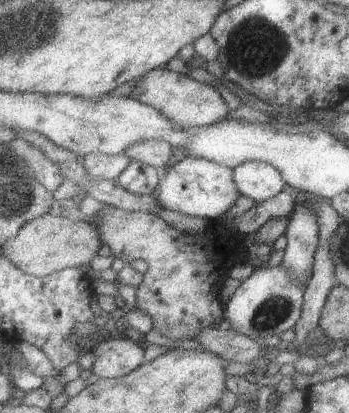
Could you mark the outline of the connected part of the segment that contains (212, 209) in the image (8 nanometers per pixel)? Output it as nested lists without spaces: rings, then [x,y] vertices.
[[[191,156],[185,157],[168,170],[162,170],[161,182],[153,193],[164,208],[213,221],[229,212],[241,195],[233,168]]]

